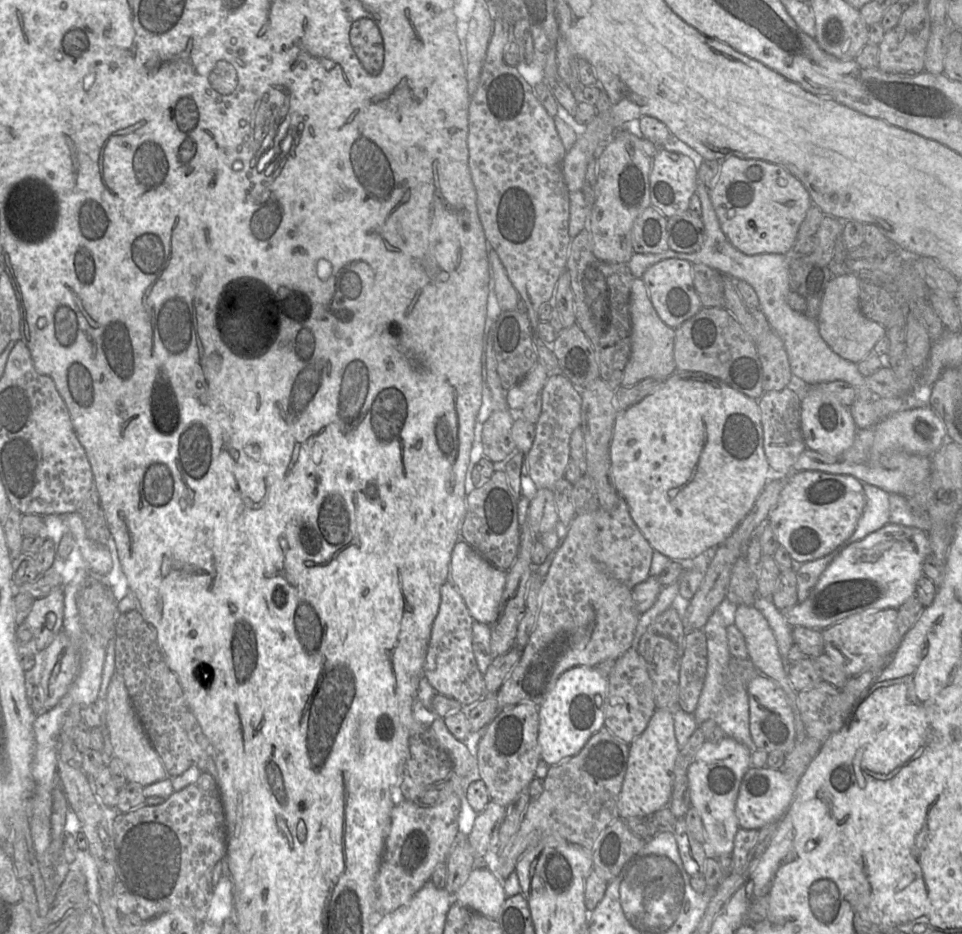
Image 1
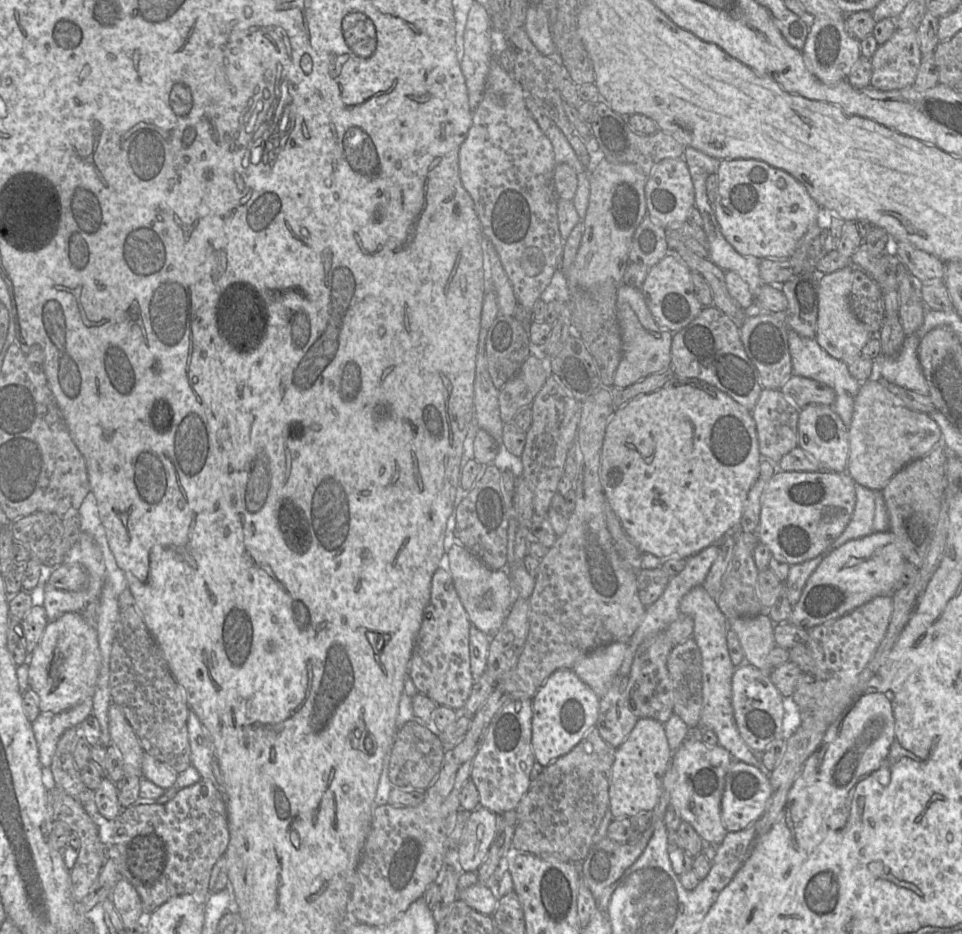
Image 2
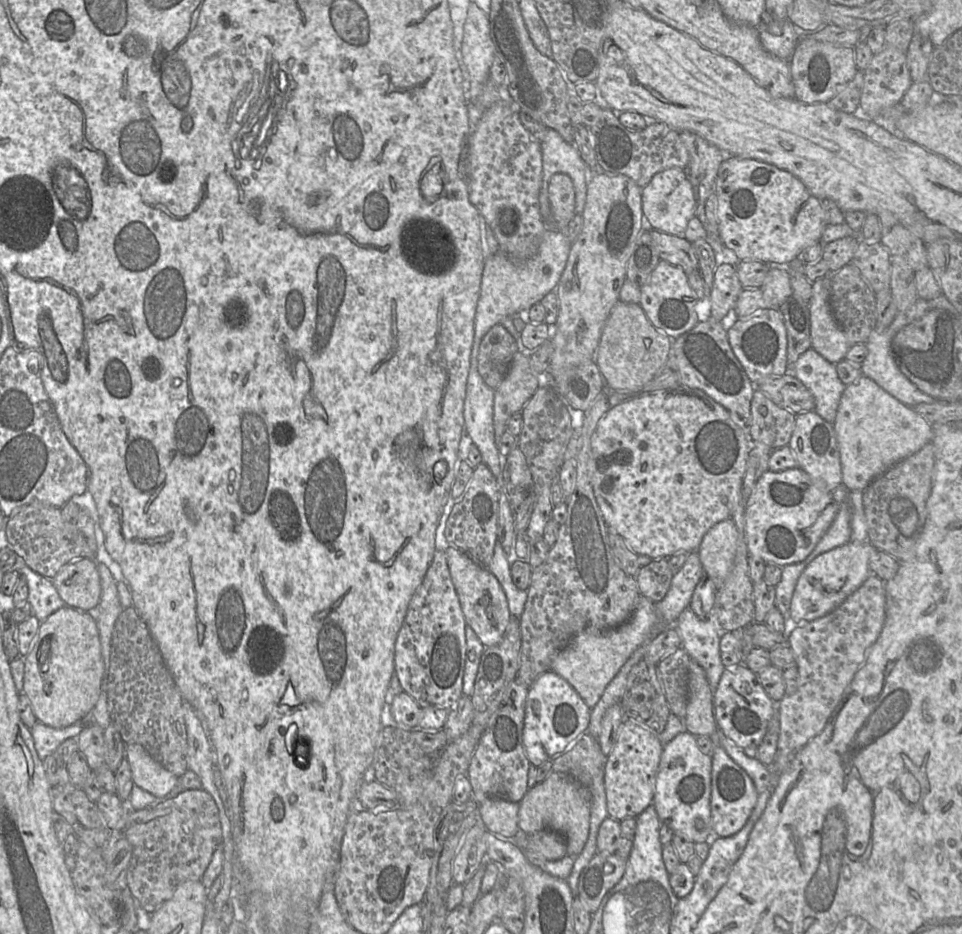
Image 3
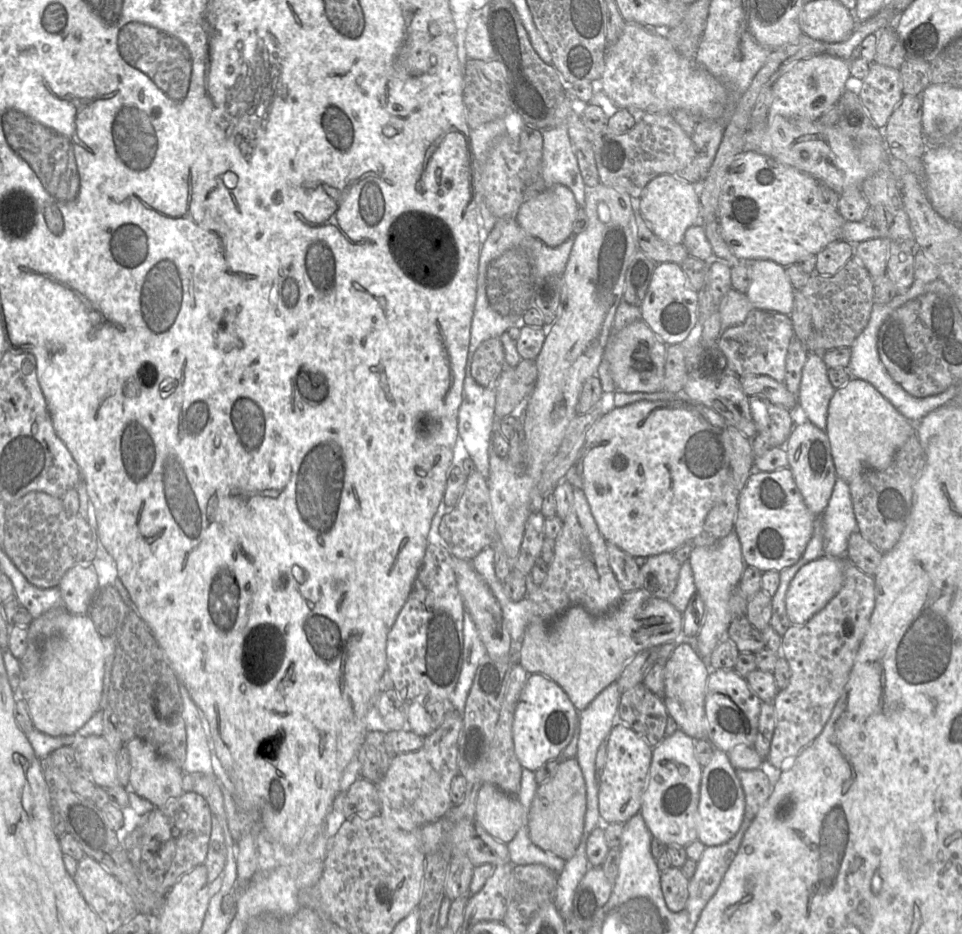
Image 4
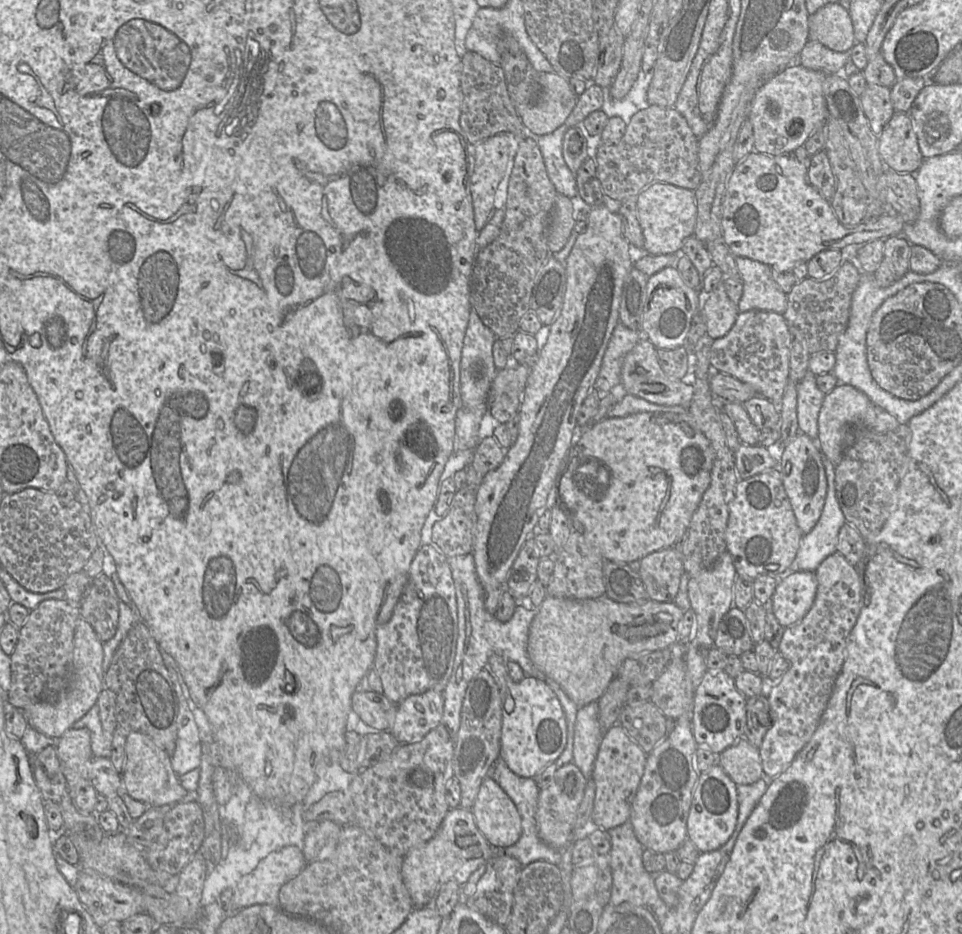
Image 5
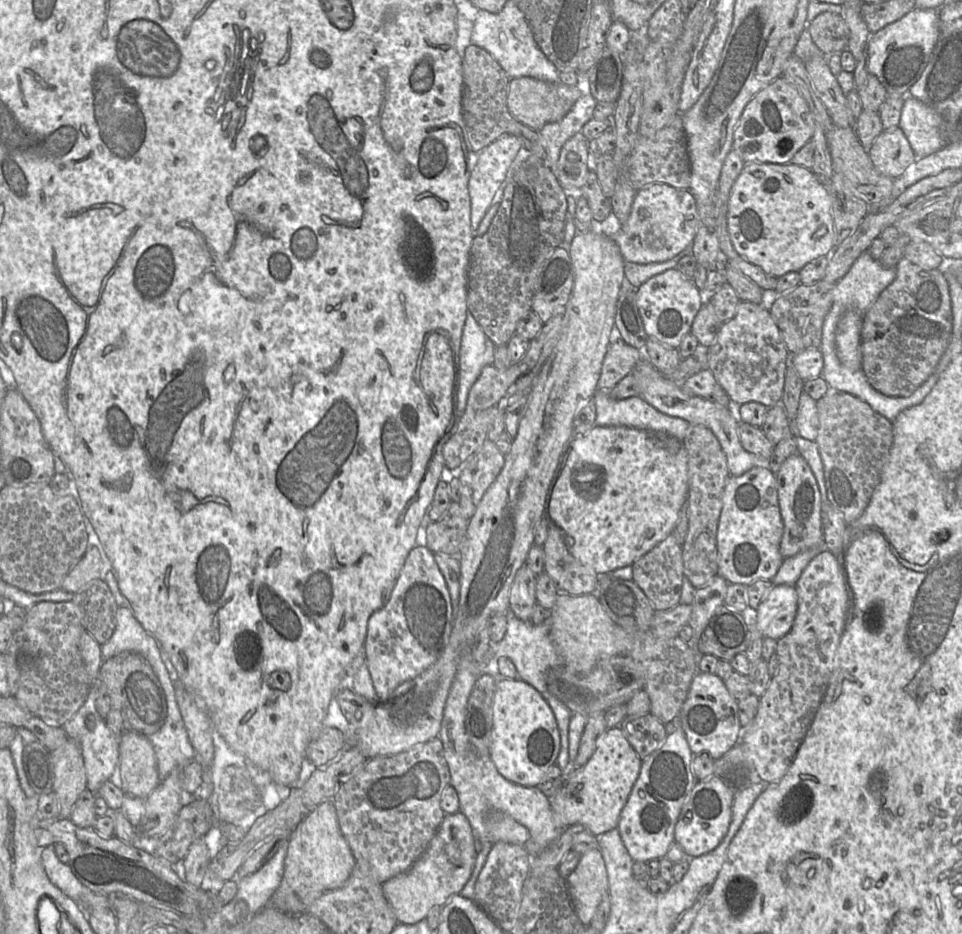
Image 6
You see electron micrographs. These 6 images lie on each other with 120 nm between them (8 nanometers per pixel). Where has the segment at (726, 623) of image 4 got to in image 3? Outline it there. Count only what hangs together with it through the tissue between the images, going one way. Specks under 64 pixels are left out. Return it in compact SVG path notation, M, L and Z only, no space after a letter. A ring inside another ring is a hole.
M731 519L712 526L704 535L697 550L707 575L720 590L730 573L738 545L738 530Z

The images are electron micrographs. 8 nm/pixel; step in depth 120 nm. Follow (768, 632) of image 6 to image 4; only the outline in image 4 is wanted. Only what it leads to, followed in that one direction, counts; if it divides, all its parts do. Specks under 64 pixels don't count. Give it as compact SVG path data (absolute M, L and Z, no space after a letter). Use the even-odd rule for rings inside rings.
M822 556L810 561L796 573L785 599L787 616L792 625L805 624L838 593L844 579L844 558Z

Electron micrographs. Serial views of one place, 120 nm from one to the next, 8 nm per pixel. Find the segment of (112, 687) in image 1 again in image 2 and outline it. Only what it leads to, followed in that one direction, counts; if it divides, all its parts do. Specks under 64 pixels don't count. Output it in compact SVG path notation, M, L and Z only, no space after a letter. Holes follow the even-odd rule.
M113 702L108 708L108 725L111 745L120 751L124 762L124 771L132 772L142 778L141 764L144 750L122 709Z

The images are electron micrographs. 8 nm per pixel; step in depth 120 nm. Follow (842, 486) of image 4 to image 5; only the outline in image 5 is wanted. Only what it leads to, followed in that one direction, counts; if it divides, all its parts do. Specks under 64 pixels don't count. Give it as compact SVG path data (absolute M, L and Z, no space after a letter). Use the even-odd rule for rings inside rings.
M823 455L827 477L827 493L821 516L815 527L801 539L796 557L790 566L793 572L815 572L821 562L836 552L838 534L846 523L835 488L835 465Z

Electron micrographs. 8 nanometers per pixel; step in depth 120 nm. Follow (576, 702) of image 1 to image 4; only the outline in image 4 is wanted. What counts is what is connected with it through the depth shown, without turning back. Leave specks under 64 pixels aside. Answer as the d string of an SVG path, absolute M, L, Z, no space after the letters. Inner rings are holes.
M539 673L528 674L512 725L514 752L522 768L535 772L545 762L559 756L570 743L577 720L578 711L556 682Z

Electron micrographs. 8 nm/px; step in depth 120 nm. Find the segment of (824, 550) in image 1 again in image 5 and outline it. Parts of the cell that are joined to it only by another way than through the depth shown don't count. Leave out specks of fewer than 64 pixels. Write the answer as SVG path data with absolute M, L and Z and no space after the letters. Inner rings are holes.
M777 465L738 482L729 505L726 551L732 556L737 576L756 579L761 575L777 576L792 565L803 533L785 492Z

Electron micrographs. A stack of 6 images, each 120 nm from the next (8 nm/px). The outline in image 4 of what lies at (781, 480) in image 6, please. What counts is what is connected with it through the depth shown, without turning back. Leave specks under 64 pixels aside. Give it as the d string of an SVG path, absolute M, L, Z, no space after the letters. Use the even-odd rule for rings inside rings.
M801 414L799 416L784 448L787 452L788 468L793 474L794 481L806 506L815 516L819 516L826 509L837 479L837 474L826 432L801 418Z

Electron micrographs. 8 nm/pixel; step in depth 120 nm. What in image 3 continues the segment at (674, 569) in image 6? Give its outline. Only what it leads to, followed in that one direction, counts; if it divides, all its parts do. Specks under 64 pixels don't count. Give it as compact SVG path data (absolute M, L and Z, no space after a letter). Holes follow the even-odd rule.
M654 559L641 567L636 576L640 594L653 603L660 602L667 594L673 576L667 559Z

